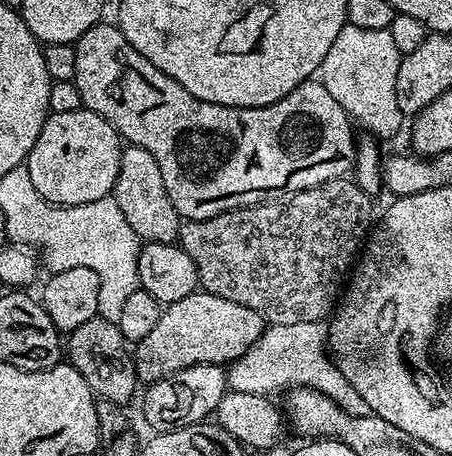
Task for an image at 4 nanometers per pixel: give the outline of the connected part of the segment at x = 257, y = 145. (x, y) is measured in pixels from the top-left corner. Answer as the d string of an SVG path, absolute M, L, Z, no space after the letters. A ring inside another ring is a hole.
M107 20L100 21L98 26L89 28L89 32L85 32L85 36L78 38L73 45L77 52L77 72L74 84L77 92L81 92L83 106L97 112L97 116L109 120L109 124L113 124L113 128L119 133L120 139L124 143L145 148L145 152L149 152L149 156L153 156L153 160L157 160L157 168L161 168L161 177L165 180L165 192L169 192L169 200L173 200L173 208L177 208L180 219L205 220L209 216L217 216L221 212L229 212L242 206L256 206L259 202L269 202L280 196L317 188L329 180L342 178L352 173L357 145L357 136L351 132L351 130L353 131L353 121L345 112L345 108L341 108L341 104L337 104L337 100L333 100L329 88L325 88L325 84L321 81L308 80L297 84L297 88L293 88L293 92L289 92L289 96L281 96L281 100L277 100L273 104L253 108L222 106L194 98L189 91L181 88L181 84L177 84L177 80L165 76L165 72L161 72L156 66L149 64L149 60L145 60L145 56L141 56L141 52L137 52L137 48L133 48L133 44L129 44L129 40L125 40L118 25L111 23L110 26Z

